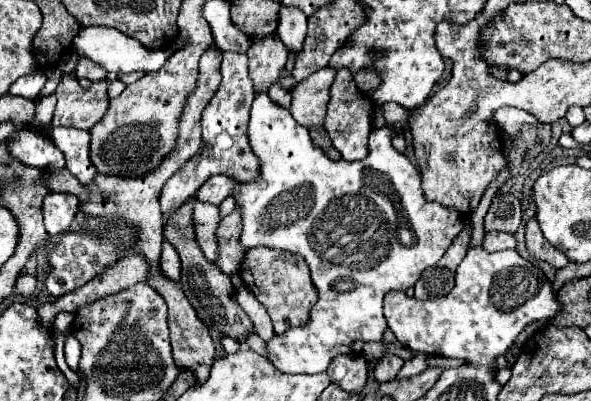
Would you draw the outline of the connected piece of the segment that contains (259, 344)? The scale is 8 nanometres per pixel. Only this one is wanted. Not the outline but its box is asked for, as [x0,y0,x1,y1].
[244,334,268,356]

